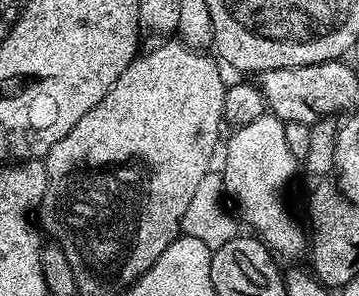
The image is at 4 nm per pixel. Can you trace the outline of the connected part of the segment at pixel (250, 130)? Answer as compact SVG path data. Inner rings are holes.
M264 113L253 121L249 121L243 127L236 127L230 132L231 140L227 143L227 160L221 166L223 180L226 183L226 190L235 194L235 203L239 206L242 222L247 222L252 227L258 238L267 244L268 248L276 256L279 255L299 255L308 250L309 235L303 227L287 212L287 203L283 200L283 194L287 191L287 182L295 175L297 160L293 149L289 149L289 144L285 137L284 122L276 115Z

